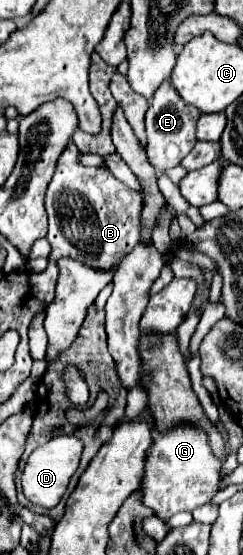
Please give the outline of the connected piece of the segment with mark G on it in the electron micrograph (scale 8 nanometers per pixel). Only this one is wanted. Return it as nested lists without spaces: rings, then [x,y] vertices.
[[[178,423],[166,431],[152,429],[152,445],[144,461],[144,475],[138,487],[142,503],[162,521],[170,519],[178,511],[194,511],[208,503],[218,491],[220,469],[224,463],[212,453],[206,431],[194,423]]]

